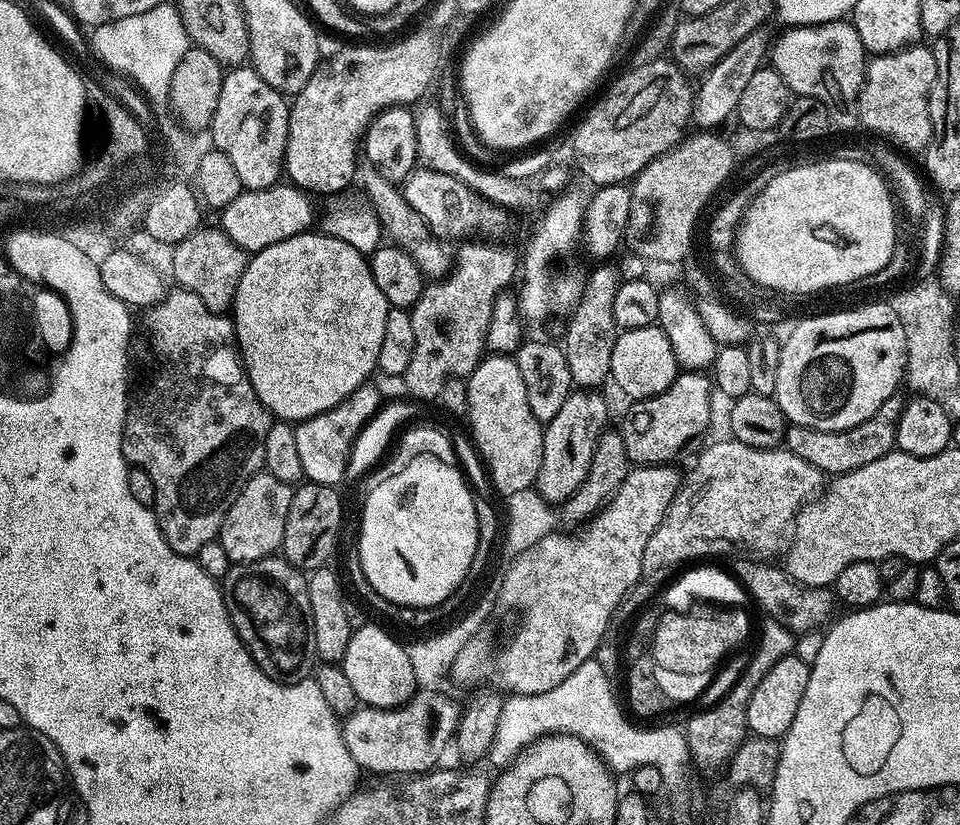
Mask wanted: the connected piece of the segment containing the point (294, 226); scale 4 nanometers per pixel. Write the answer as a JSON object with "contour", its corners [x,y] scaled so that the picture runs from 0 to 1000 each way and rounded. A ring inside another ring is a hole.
{"contour":[[[289,221],[277,230],[254,230],[248,240],[244,240],[244,245],[231,253],[227,272],[253,305],[266,308],[277,303],[277,298],[285,298],[285,293],[298,293],[298,288],[322,280],[329,262],[325,242],[322,234],[303,221]]]}

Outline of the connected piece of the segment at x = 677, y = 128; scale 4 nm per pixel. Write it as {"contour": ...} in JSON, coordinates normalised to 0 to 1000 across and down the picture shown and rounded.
{"contour":[[[686,70],[676,79],[655,81],[651,92],[646,92],[633,107],[633,113],[614,133],[608,147],[596,165],[596,184],[604,208],[621,225],[649,223],[657,219],[665,210],[691,184],[703,179],[714,168],[713,154],[718,154],[721,143],[723,107],[717,103],[718,93],[711,82],[696,70]]]}

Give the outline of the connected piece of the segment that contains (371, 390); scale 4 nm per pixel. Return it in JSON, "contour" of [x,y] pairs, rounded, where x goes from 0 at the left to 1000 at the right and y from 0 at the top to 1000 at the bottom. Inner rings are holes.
{"contour":[[[380,463],[373,473],[369,473],[369,478],[352,487],[352,492],[322,509],[311,510],[307,515],[306,531],[310,539],[310,552],[315,559],[318,578],[327,585],[353,588],[353,582],[357,583],[360,578],[361,560],[374,524],[386,512],[388,505],[397,493],[395,473],[388,467],[388,463]]]}

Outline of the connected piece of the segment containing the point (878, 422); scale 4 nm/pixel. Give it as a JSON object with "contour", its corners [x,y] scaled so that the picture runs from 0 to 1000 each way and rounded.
{"contour":[[[939,479],[928,480],[894,516],[885,516],[881,521],[848,521],[844,516],[831,516],[822,513],[817,521],[816,542],[835,560],[844,560],[853,572],[870,579],[880,577],[883,572],[894,570],[898,565],[906,565],[906,560],[915,560],[923,549],[932,542],[933,516],[938,509],[942,485]]]}

